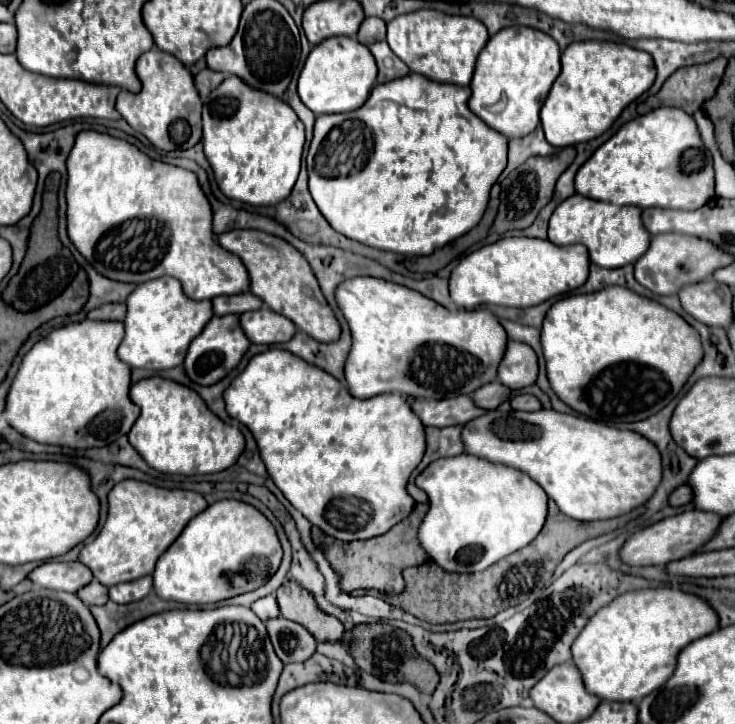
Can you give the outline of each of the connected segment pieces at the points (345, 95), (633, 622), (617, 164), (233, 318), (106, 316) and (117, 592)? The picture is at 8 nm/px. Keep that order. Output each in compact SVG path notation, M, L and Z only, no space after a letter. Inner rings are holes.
M331 37L315 45L299 75L299 97L315 113L343 113L359 109L377 79L377 65L371 51L351 37Z
M637 589L619 595L611 605L605 605L585 625L577 641L573 643L573 663L579 667L585 687L603 701L641 701L651 691L659 689L675 671L677 655L691 641L713 633L719 627L717 611L701 597L683 593L681 589Z
M659 107L647 115L641 115L625 123L609 141L605 141L577 171L575 189L579 195L607 201L613 205L637 205L645 207L667 207L667 209L699 209L713 195L713 157L703 145L697 123L691 115L677 107Z
M215 315L205 325L201 335L193 339L183 367L191 381L195 381L199 385L213 385L239 365L239 361L247 353L249 345L251 345L251 341L247 341L247 335L243 333L243 329L239 329L239 315L223 315L223 317Z
M105 303L93 311L87 313L89 319L99 319L99 321L121 321L123 313L127 313L123 303Z
M141 577L129 583L119 583L115 587L109 589L109 597L115 603L131 603L131 601L139 601L145 595L149 595L149 591L153 589L153 577Z

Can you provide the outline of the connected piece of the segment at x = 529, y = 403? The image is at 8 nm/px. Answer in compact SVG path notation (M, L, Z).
M517 395L517 397L511 399L511 407L515 411L539 411L541 403L533 395Z

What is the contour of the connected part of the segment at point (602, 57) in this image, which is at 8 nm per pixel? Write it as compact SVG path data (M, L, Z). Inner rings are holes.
M575 41L561 55L561 73L543 107L541 125L553 147L569 147L603 135L621 111L655 81L653 59L645 51L615 41Z

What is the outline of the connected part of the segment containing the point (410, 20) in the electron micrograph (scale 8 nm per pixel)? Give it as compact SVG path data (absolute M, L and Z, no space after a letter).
M419 9L415 13L405 13L387 23L387 43L393 53L409 65L413 73L425 75L439 83L469 85L475 69L479 51L489 41L487 27L475 17L447 15L435 9Z

